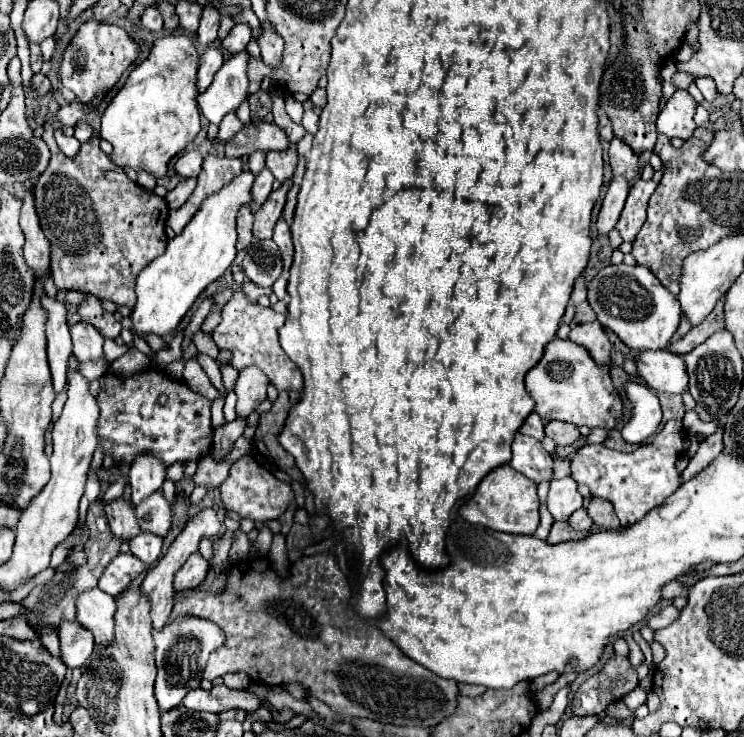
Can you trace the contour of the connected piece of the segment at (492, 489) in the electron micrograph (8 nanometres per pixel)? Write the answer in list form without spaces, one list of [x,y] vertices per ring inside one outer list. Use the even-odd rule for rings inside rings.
[[[500,466],[478,484],[476,494],[460,508],[460,516],[472,524],[482,524],[498,532],[534,534],[540,524],[538,506],[540,502],[536,494],[536,484],[532,480],[526,480],[520,472],[514,472],[514,468]]]

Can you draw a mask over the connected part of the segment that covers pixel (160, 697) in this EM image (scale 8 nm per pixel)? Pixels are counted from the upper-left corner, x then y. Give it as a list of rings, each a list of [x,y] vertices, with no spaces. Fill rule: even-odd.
[[[180,616],[178,620],[166,624],[162,630],[152,632],[152,636],[154,636],[154,658],[158,668],[154,692],[160,712],[166,712],[178,706],[190,690],[200,686],[202,668],[210,652],[214,652],[214,648],[220,648],[224,644],[224,632],[210,620],[198,620],[196,616]]]

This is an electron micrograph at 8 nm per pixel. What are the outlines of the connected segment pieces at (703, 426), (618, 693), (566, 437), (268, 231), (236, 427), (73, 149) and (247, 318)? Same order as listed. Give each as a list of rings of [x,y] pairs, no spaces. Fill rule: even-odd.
[[[688,410],[688,412],[684,414],[684,428],[686,428],[688,432],[692,432],[692,436],[694,436],[694,434],[706,434],[706,436],[710,436],[710,434],[716,432],[718,422],[716,422],[716,420],[714,420],[714,422],[702,422],[694,410]]]
[[[612,656],[604,668],[590,676],[574,694],[572,698],[572,714],[586,716],[586,714],[600,714],[606,710],[608,704],[620,700],[624,694],[634,690],[638,684],[636,670],[628,662],[628,658]]]
[[[548,422],[546,436],[550,436],[558,446],[570,446],[580,438],[580,430],[568,422]]]
[[[292,180],[282,182],[282,186],[278,190],[272,190],[272,194],[266,198],[266,202],[254,212],[254,228],[252,228],[254,238],[258,238],[258,240],[272,238],[272,230],[274,230],[274,224],[278,222],[278,218],[282,216],[282,208],[284,208],[286,192],[288,192],[290,184],[292,184]]]
[[[236,418],[234,422],[226,422],[222,428],[214,430],[214,448],[212,448],[212,458],[220,460],[232,450],[232,444],[238,436],[242,436],[246,428],[246,418]]]
[[[58,128],[54,130],[54,140],[58,144],[58,148],[66,154],[66,156],[76,156],[76,152],[80,150],[80,142],[76,138],[68,138],[64,136],[64,132]]]
[[[236,292],[232,300],[222,308],[222,322],[212,332],[212,338],[218,348],[226,348],[232,352],[232,366],[242,370],[246,366],[258,366],[270,382],[282,390],[296,390],[302,392],[302,374],[298,366],[286,356],[278,342],[278,330],[282,328],[286,316],[274,312],[272,308],[262,308],[260,304],[248,302],[242,292]]]

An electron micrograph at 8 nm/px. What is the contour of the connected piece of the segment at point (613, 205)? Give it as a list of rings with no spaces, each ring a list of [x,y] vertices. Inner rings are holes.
[[[614,176],[608,184],[608,192],[604,196],[604,202],[602,202],[602,210],[598,214],[598,220],[596,220],[596,228],[602,236],[606,236],[606,232],[610,232],[616,222],[618,222],[618,216],[624,208],[624,202],[626,202],[626,196],[628,196],[628,190],[630,190],[630,182],[622,176]]]

